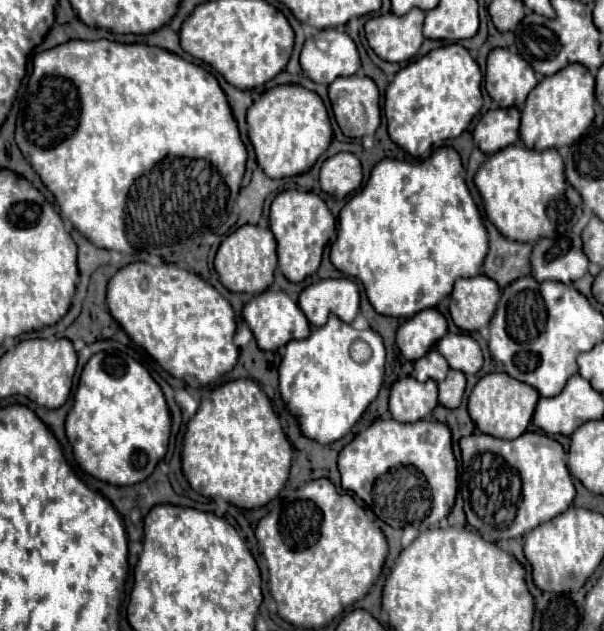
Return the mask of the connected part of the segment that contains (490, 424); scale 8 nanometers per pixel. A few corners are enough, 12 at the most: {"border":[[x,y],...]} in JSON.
{"border":[[506,373],[472,389],[468,413],[480,433],[510,441],[540,395]]}

